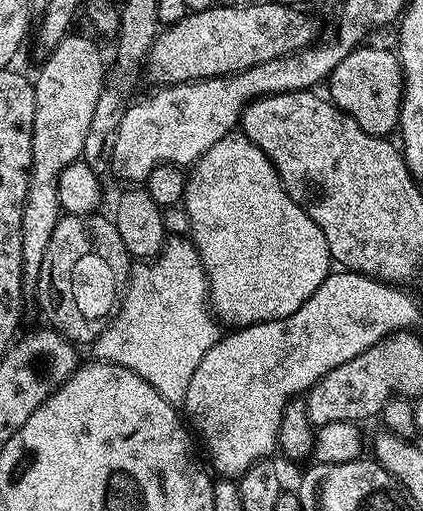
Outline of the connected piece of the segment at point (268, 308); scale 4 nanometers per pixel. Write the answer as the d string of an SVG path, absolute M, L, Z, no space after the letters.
M234 132L223 136L223 140L219 140L219 144L211 144L211 148L207 148L207 152L203 152L203 156L198 162L193 163L187 174L183 205L189 217L188 237L199 252L205 275L209 281L209 300L212 313L222 323L230 322L230 327L254 326L257 322L270 322L291 316L291 312L299 309L315 292L315 288L319 288L319 284L323 284L323 280L331 273L327 239L323 236L323 232L319 232L319 224L315 224L315 220L311 220L311 216L307 216L307 212L303 212L303 208L299 208L299 204L295 204L295 200L291 200L291 196L287 196L277 175L277 169L271 164L269 157L246 134Z

